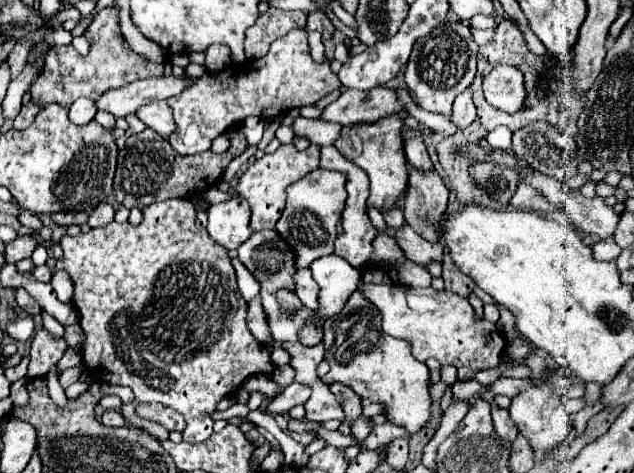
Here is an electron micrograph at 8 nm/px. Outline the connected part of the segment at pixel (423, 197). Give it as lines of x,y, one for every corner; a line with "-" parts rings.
410,168
410,184
404,198
406,222
428,242
438,242
438,226
448,206
448,188
438,172
422,174

